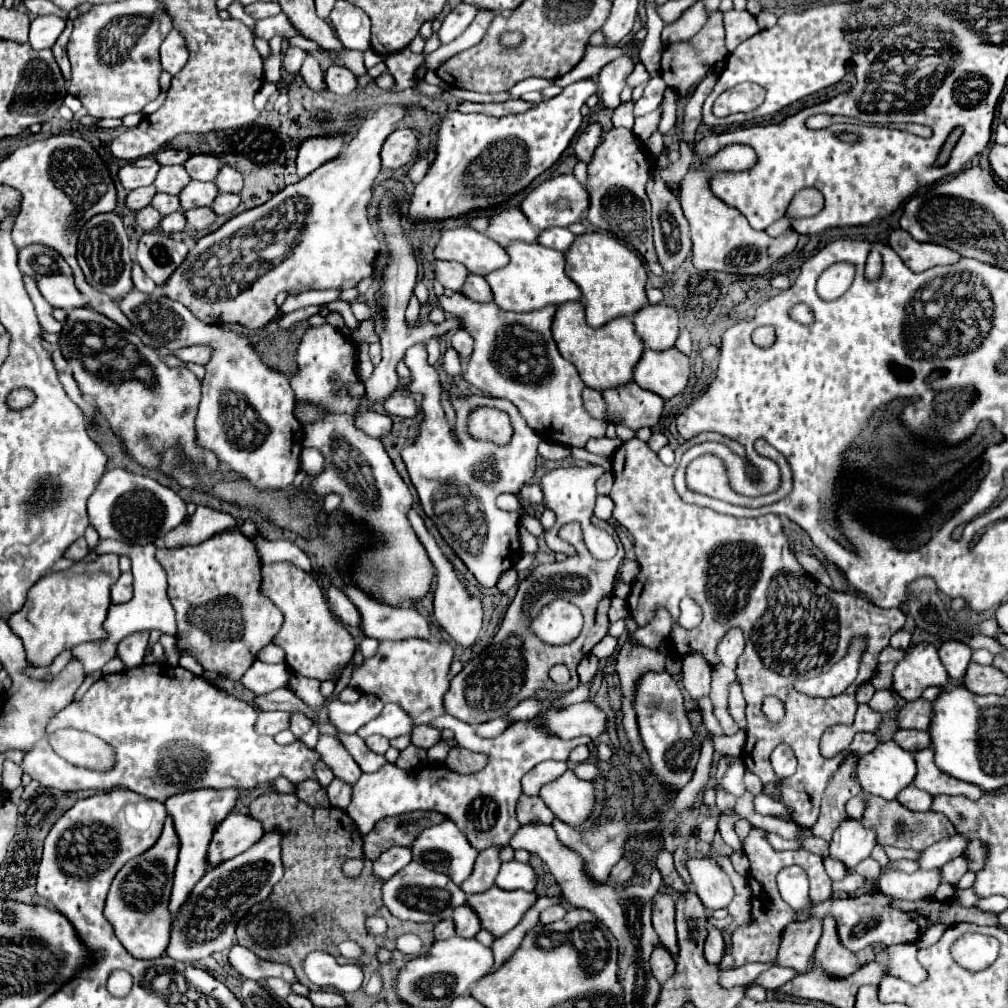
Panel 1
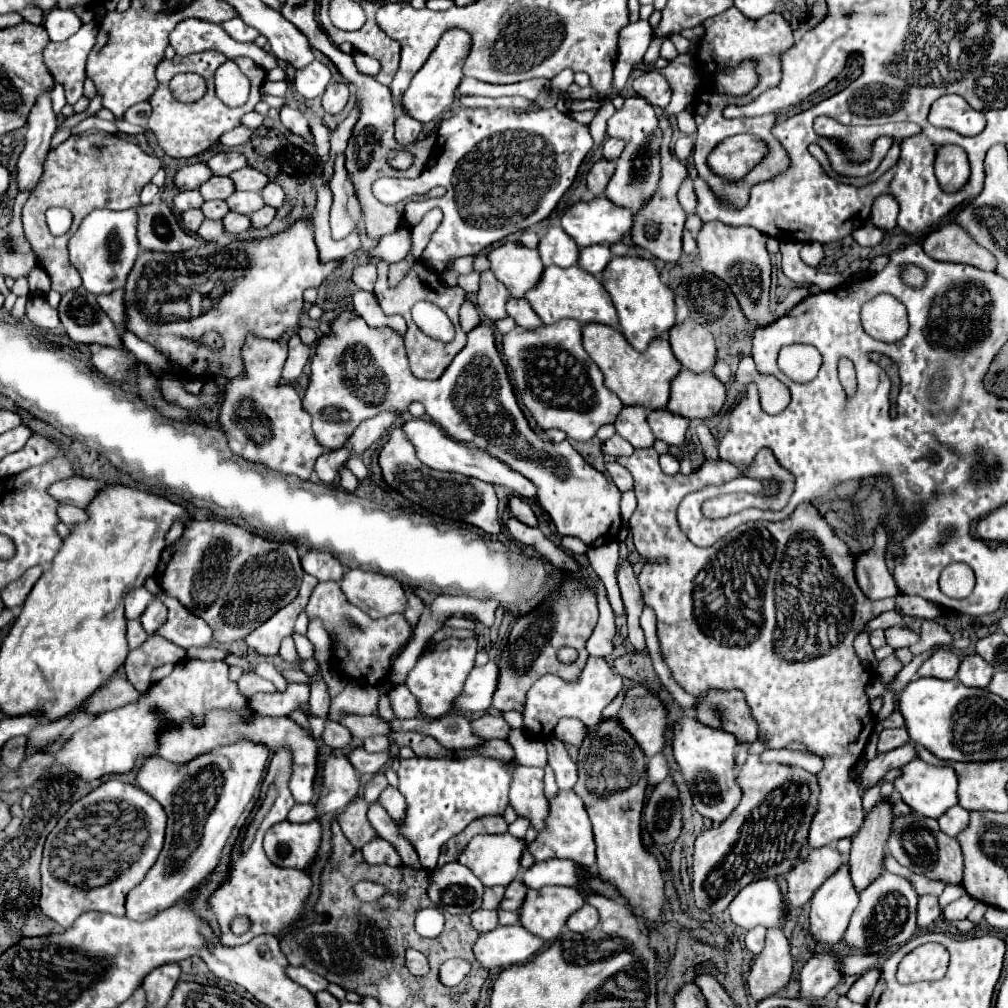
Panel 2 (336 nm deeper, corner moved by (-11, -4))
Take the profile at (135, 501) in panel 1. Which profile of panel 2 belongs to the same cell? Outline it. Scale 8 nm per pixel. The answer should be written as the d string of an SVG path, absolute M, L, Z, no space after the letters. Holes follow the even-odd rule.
M77 477L77 479L65 479L65 481L57 481L51 485L49 493L55 499L61 499L61 503L69 503L75 505L79 509L87 509L87 505L91 503L91 499L103 489L105 485L99 483L97 479L85 479L85 477Z

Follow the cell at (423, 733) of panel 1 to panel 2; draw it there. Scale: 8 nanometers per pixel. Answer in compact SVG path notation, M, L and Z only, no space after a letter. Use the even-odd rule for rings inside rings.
M483 713L479 717L471 717L469 723L473 723L473 733L481 735L481 739L507 739L511 727L505 723L501 715Z

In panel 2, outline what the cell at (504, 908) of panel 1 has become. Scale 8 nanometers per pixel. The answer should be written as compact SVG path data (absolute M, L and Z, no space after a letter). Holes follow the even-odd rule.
M575 887L529 889L519 911L519 923L545 941L555 939L567 917L581 909L585 899Z

